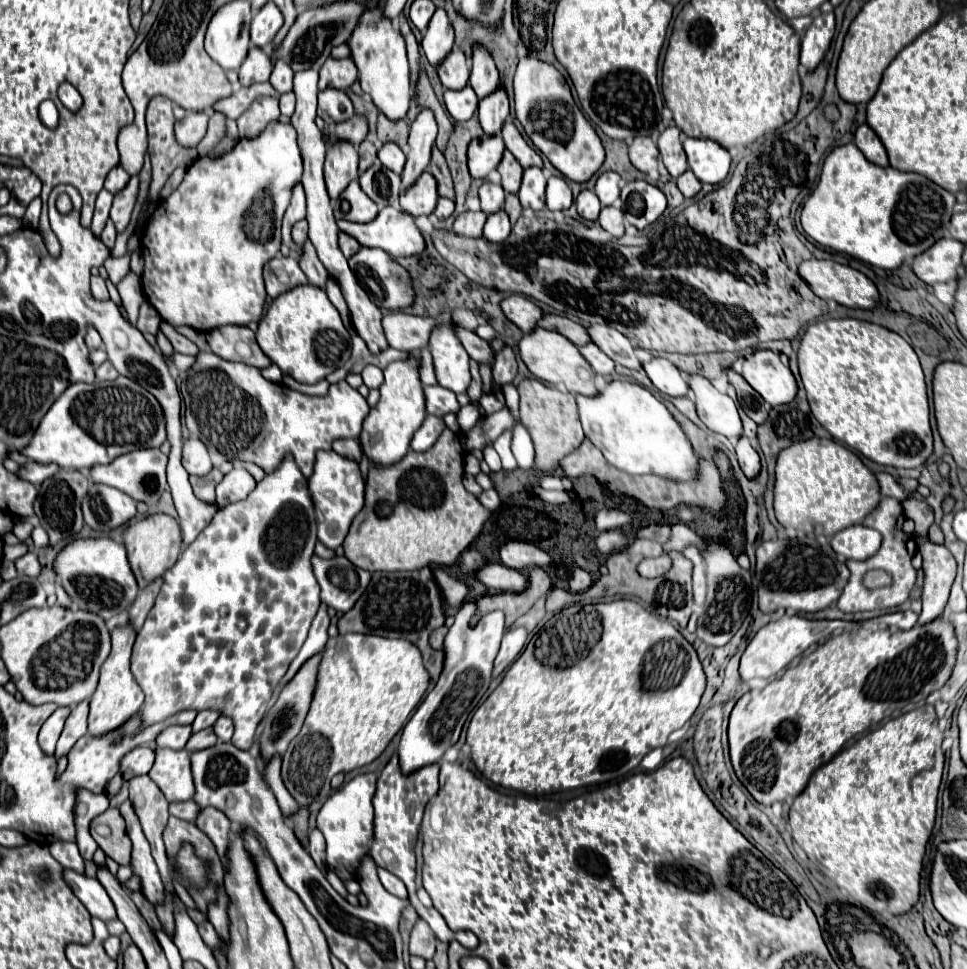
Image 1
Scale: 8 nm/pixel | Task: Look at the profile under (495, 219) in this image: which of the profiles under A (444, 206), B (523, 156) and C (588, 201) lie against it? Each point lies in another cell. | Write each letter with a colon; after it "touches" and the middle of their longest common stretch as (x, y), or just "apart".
A: apart
B: apart
C: apart

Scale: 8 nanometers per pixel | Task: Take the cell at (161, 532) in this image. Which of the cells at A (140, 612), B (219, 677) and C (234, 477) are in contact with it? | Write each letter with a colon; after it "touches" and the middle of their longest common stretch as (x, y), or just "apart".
A: touches (150, 581)
B: touches (174, 563)
C: apart

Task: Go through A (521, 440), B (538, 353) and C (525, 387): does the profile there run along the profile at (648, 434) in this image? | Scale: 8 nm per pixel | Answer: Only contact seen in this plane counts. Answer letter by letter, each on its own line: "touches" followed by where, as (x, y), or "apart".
A: apart
B: touches (588, 396)
C: touches (579, 416)

